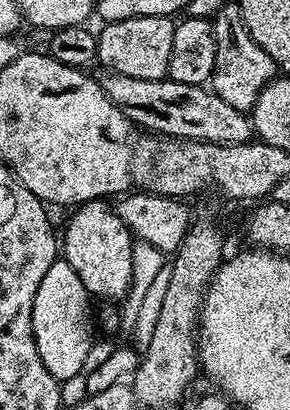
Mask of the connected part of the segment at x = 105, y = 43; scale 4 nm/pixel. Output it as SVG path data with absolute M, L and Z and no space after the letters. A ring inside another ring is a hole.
M142 16L141 18L125 18L124 20L117 20L114 22L107 22L102 25L103 29L98 29L97 39L99 42L99 50L97 53L98 63L103 63L108 68L114 69L116 72L125 74L129 78L145 78L146 80L161 80L168 75L167 67L169 66L169 60L173 54L173 34L175 33L176 21L169 16Z

